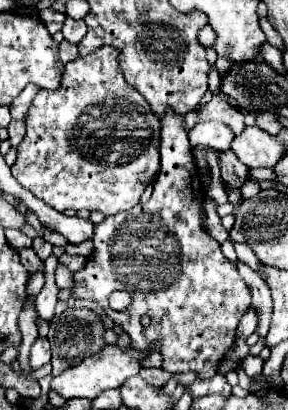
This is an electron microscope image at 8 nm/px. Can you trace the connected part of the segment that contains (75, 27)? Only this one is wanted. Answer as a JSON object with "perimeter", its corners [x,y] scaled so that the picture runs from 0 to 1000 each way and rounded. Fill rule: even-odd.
{"perimeter":[[[233,39],[233,49],[226,49],[212,78],[219,78],[219,88],[226,88],[233,102],[247,102],[247,107],[274,107],[281,93],[295,88],[295,78],[302,78],[302,63],[295,63],[288,49],[260,49],[260,44]]]}

